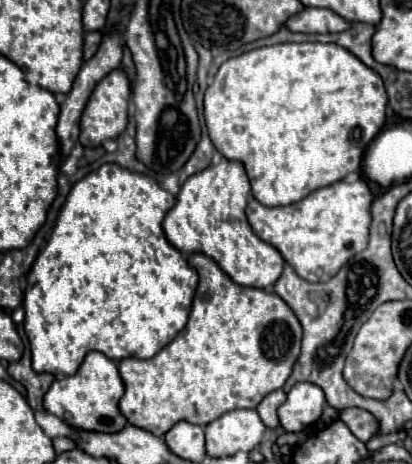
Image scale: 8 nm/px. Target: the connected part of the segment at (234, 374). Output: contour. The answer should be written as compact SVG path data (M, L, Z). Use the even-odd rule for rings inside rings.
M192 254L188 264L198 272L200 284L196 288L186 328L152 360L124 358L118 364L126 388L118 408L128 424L144 428L154 436L164 436L180 420L206 426L224 412L236 408L256 408L266 394L284 386L300 354L302 326L294 312L274 292L234 284L218 268L218 264L204 254Z

